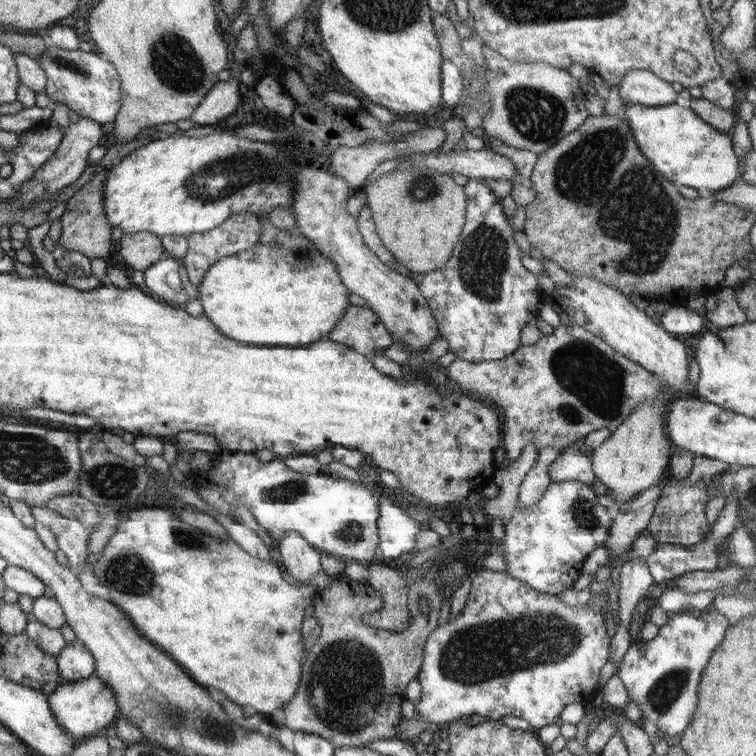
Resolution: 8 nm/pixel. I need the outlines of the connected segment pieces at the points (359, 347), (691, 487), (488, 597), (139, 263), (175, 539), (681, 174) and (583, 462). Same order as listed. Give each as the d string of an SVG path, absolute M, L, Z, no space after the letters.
M352 303L346 307L338 324L332 327L328 338L334 343L347 345L364 356L387 350L394 344L391 332L388 332L372 309Z
M672 476L666 481L646 528L658 543L682 545L690 548L692 545L699 544L709 531L710 524L706 521L705 515L706 505L710 499L708 486L706 486L708 481L702 479L697 480L696 484L688 483L687 478L676 479Z
M476 568L471 575L471 579L472 586L462 613L459 613L453 619L449 618L446 624L440 625L432 631L426 642L426 654L422 670L418 676L418 682L422 686L422 696L420 696L418 702L414 702L416 709L418 709L419 720L437 725L447 725L453 721L467 720L469 717L478 720L500 720L502 716L505 718L518 717L526 720L534 730L538 730L554 724L568 704L578 703L582 704L584 708L592 705L594 696L598 693L597 682L601 676L600 671L604 664L609 661L608 656L611 656L611 654L608 654L608 648L611 648L610 636L608 636L606 626L602 622L602 608L593 606L593 604L565 606L558 595L538 592L536 589L530 588L524 581L512 577L504 571L500 572L500 570L492 571L492 569L487 568Z
M150 232L123 235L120 239L120 254L130 268L138 271L146 270L167 256L160 237Z
M143 507L132 509L126 511L126 516L128 516L127 520L118 523L116 532L110 536L108 544L99 552L100 558L92 565L93 574L95 574L99 583L108 588L112 604L127 613L127 616L139 630L139 634L148 640L152 640L160 648L164 648L164 652L168 652L170 656L176 656L176 660L180 660L180 664L184 664L184 668L188 668L188 672L192 672L192 676L196 676L196 680L200 680L200 684L220 690L235 704L267 718L274 710L285 709L286 704L294 698L299 690L300 668L303 668L303 634L300 634L300 630L303 630L304 610L313 603L312 600L315 600L314 587L308 583L297 584L293 582L288 584L282 578L280 568L270 562L269 558L262 560L250 555L230 537L220 540L208 536L207 533L200 532L198 528L178 520L176 515L164 508Z
M687 104L653 106L627 105L624 117L639 144L640 152L666 180L677 187L695 188L700 194L714 194L731 187L740 179L739 157L730 133L712 128Z
M579 443L567 447L548 467L549 482L576 480L581 483L597 481L590 452Z

